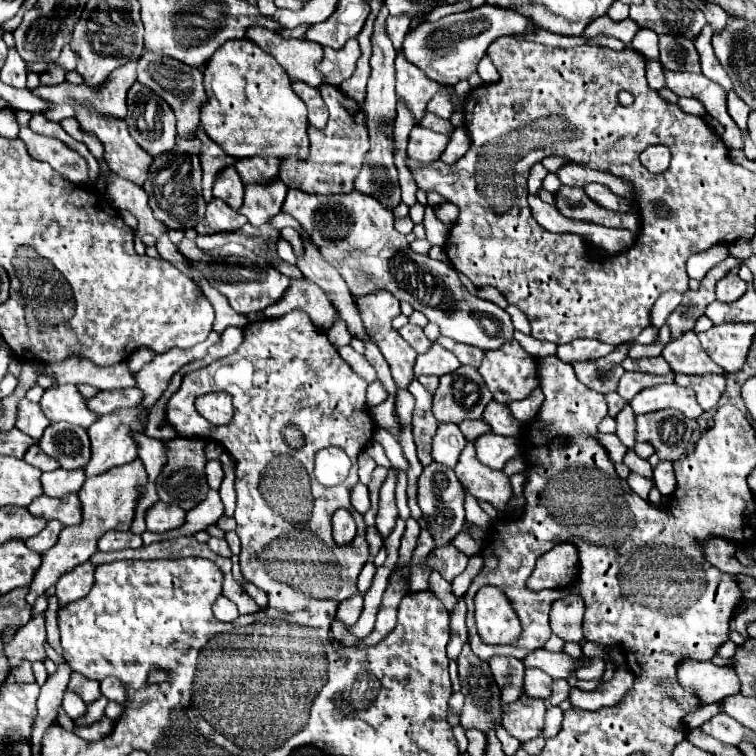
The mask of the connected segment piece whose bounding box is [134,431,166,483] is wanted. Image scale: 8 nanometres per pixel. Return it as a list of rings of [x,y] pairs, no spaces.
[[[136,431],[134,439],[136,439],[136,445],[138,445],[138,457],[146,467],[148,479],[154,483],[160,469],[164,467],[164,461],[166,461],[164,447],[162,447],[162,443],[158,439],[152,439],[152,437],[144,435],[142,431]]]

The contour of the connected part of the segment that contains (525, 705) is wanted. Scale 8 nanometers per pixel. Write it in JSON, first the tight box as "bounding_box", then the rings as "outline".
{"bounding_box":[502,695,546,743],"outline":[[[522,695],[518,701],[510,703],[504,709],[502,725],[518,741],[526,743],[526,741],[538,737],[540,731],[544,729],[544,715],[546,715],[545,701]]]}

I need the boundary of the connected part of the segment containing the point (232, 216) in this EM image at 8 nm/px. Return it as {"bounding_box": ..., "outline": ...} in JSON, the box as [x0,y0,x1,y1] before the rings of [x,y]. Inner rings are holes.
{"bounding_box":[196,199,248,233],"outline":[[[212,199],[206,207],[204,219],[196,225],[198,233],[214,233],[214,231],[238,231],[248,219],[238,211],[230,209],[224,201]]]}

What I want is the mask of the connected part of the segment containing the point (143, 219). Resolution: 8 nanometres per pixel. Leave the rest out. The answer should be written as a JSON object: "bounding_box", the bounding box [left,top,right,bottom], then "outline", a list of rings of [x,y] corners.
{"bounding_box":[106,173,166,239],"outline":[[[112,173],[112,179],[106,187],[106,195],[118,211],[126,209],[138,219],[136,233],[140,233],[140,235],[150,233],[156,239],[160,239],[160,235],[164,233],[166,227],[164,227],[164,223],[158,223],[154,219],[152,207],[148,205],[148,195],[142,191],[140,185],[132,183],[132,181],[126,181],[126,179]]]}

